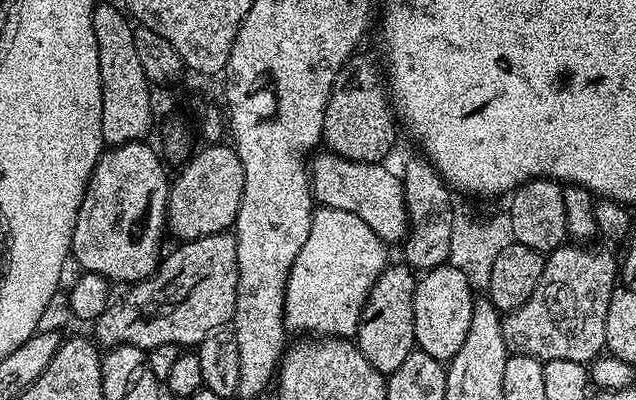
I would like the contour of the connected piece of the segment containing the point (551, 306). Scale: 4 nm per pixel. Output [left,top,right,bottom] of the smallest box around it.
[502,242,620,365]

